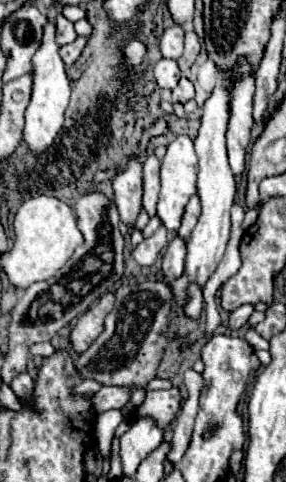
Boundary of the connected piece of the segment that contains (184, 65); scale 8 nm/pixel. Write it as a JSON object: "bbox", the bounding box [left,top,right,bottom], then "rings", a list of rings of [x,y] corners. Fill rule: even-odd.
{"bbox":[177,27,201,71],"rings":[[[189,27],[189,29],[185,31],[185,51],[183,51],[183,55],[177,59],[181,71],[191,69],[191,65],[195,63],[195,59],[197,59],[197,55],[199,55],[199,49],[201,49],[201,47],[199,47],[199,37],[197,37],[195,31]]]}

